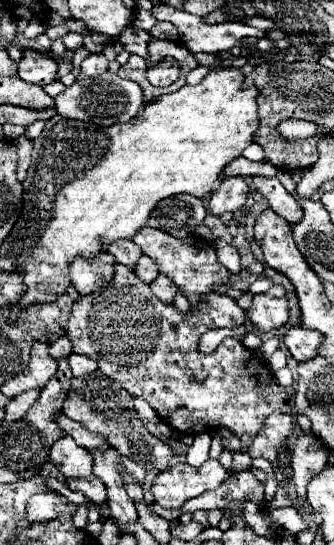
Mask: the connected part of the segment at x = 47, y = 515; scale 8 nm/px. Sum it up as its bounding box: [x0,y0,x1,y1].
[27,494,77,522]

